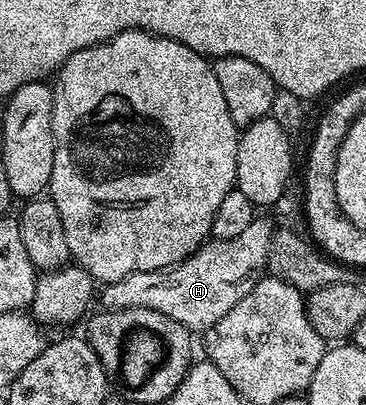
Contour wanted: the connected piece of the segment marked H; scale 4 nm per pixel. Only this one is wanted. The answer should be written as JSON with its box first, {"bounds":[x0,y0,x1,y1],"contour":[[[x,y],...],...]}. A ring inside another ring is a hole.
{"bounds":[103,218,274,334],"contour":[[[257,218],[235,238],[209,239],[180,264],[153,272],[126,274],[126,278],[103,285],[103,307],[108,310],[158,310],[158,314],[166,314],[166,318],[182,322],[189,332],[203,334],[218,322],[218,318],[226,318],[226,314],[230,314],[230,310],[234,310],[234,306],[238,306],[238,302],[242,302],[242,298],[246,298],[246,294],[250,294],[265,275],[273,231],[274,224]]]}

